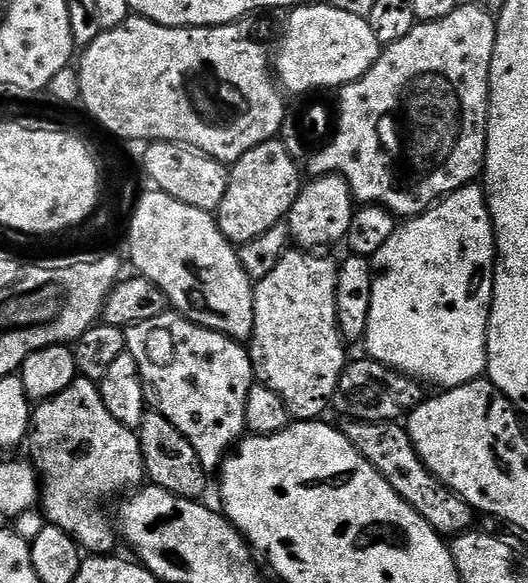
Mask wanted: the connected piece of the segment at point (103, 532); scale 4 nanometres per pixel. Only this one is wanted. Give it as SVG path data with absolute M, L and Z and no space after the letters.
M77 377L73 385L57 393L57 397L42 400L31 413L30 447L30 462L41 476L41 511L46 522L69 533L84 552L97 555L114 552L117 531L113 523L111 528L110 521L99 512L99 499L111 499L122 491L130 492L138 488L144 482L145 472L138 434L132 428L121 425L121 421L116 421L109 409L105 409L99 384Z

